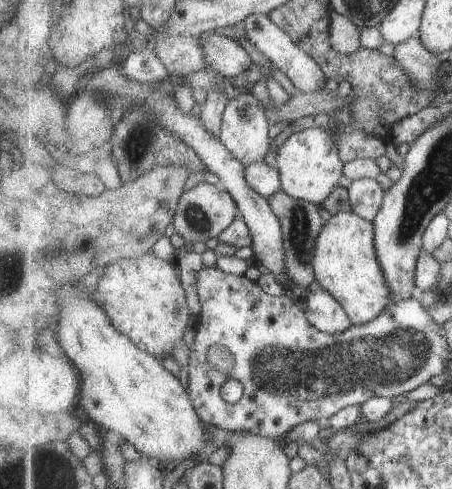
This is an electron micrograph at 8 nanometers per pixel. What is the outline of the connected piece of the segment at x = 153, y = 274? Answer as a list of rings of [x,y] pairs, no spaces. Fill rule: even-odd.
[[[147,253],[108,264],[94,292],[96,300],[108,310],[108,316],[112,316],[112,326],[130,337],[140,349],[161,359],[182,342],[186,328],[193,324],[187,293],[179,277],[176,264]]]

